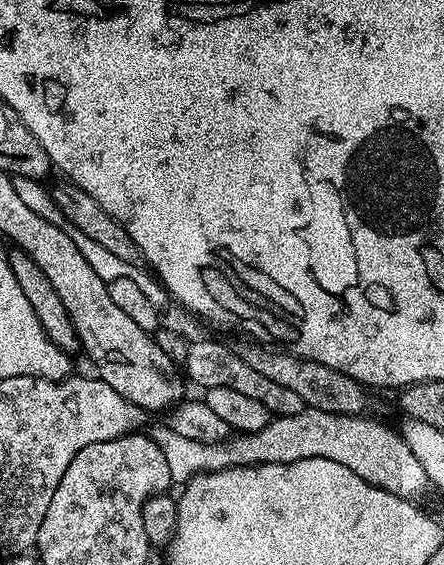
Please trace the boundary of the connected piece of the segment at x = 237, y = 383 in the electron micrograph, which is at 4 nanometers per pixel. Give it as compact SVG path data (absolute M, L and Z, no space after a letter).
M192 341L188 342L188 349L183 360L183 373L190 382L194 381L201 391L211 387L232 387L234 391L240 391L251 399L256 399L267 407L267 411L273 417L294 417L299 411L306 409L303 399L273 380L267 379L267 375L259 375L255 367L243 363L243 359L237 354L236 348L224 345L221 341Z

